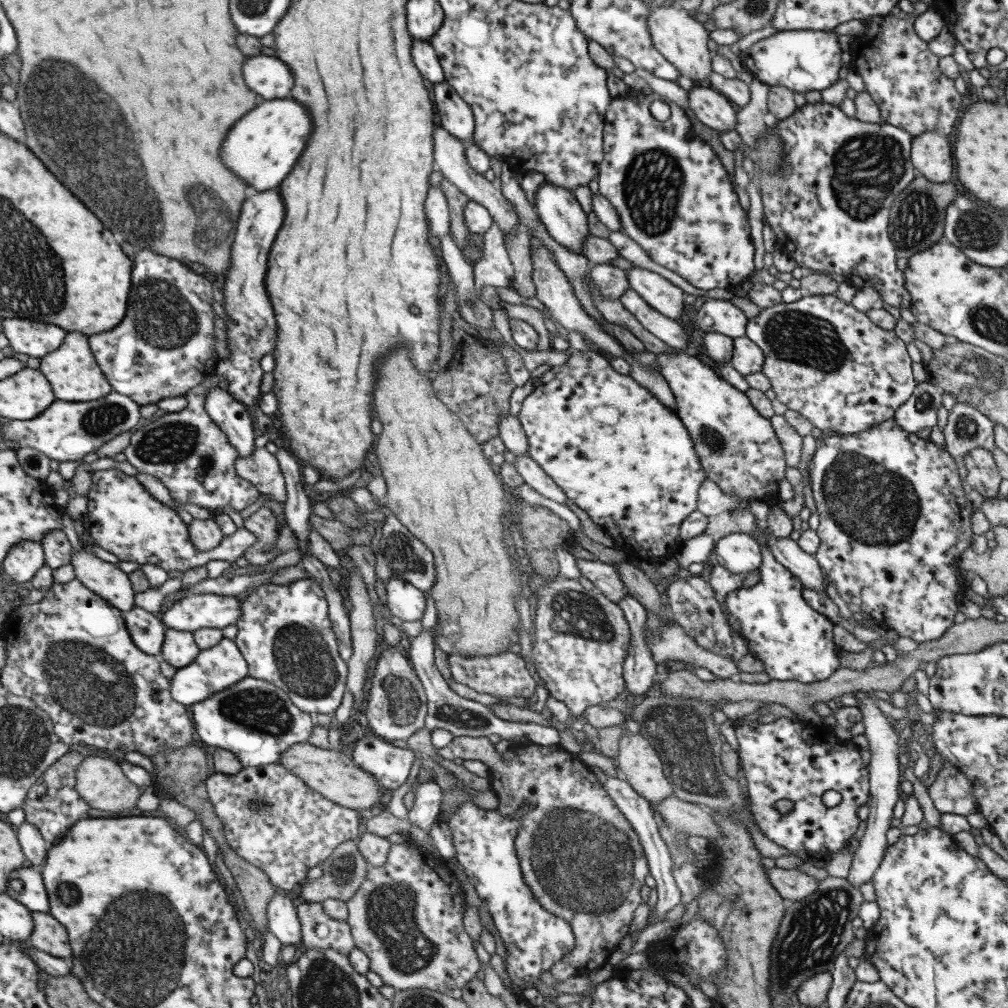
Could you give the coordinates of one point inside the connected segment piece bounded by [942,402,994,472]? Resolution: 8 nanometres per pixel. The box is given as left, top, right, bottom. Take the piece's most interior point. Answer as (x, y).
(966, 428)

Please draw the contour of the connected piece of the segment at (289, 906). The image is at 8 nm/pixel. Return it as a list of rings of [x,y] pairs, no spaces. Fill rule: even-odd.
[[[279,891],[276,892],[266,906],[266,928],[281,946],[290,944],[300,950],[300,926],[295,904]]]

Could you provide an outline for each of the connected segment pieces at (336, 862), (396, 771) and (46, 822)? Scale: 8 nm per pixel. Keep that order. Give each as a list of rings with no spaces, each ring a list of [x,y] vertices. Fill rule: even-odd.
[[[356,838],[344,840],[319,867],[322,875],[308,885],[301,885],[300,901],[313,903],[325,899],[349,900],[359,888],[369,866],[359,855]]]
[[[370,733],[355,743],[351,758],[374,776],[380,788],[395,790],[407,780],[414,755],[410,748],[395,747]]]
[[[75,750],[60,756],[55,763],[49,765],[41,773],[41,776],[35,779],[26,792],[24,803],[20,806],[24,812],[25,822],[37,828],[47,845],[55,844],[69,826],[92,814],[90,806],[77,794],[74,788],[74,772],[82,758],[83,756]]]

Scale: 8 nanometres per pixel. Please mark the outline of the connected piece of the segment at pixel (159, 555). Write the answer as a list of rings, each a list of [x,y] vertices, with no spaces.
[[[107,469],[102,471],[92,471],[91,486],[86,494],[87,499],[87,520],[91,527],[89,535],[94,542],[103,550],[114,554],[119,561],[137,562],[139,564],[152,564],[165,571],[187,572],[196,566],[205,566],[209,560],[227,560],[233,565],[234,560],[241,558],[249,546],[256,544],[256,536],[250,530],[242,528],[236,529],[230,535],[223,535],[219,544],[209,551],[201,551],[193,548],[189,540],[187,524],[183,523],[176,511],[170,509],[161,502],[153,499],[134,476],[123,474],[119,469]]]

